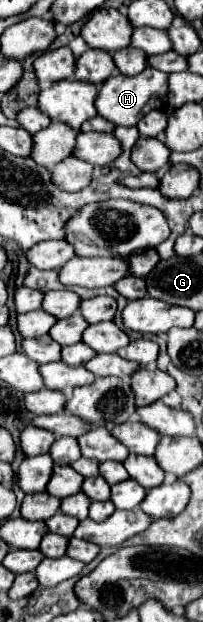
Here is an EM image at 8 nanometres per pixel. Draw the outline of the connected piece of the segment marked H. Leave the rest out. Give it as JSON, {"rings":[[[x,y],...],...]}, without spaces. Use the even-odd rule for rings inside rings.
{"rings":[[[145,68],[139,76],[111,76],[103,82],[97,96],[97,114],[111,120],[117,126],[135,126],[151,108],[161,108],[167,104],[167,78],[169,74],[157,68]]]}

